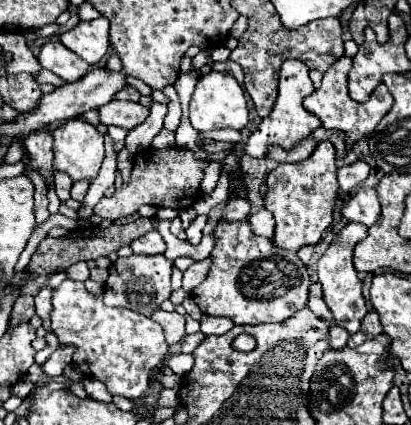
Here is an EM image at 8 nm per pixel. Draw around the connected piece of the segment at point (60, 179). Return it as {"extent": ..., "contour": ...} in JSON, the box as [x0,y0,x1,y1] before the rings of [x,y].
{"extent":[54,173,74,201],"contour":[[[58,173],[54,189],[56,189],[56,195],[58,195],[60,201],[70,199],[70,187],[72,187],[72,183],[74,183],[74,181],[70,179],[70,175],[66,175],[66,173]]]}

